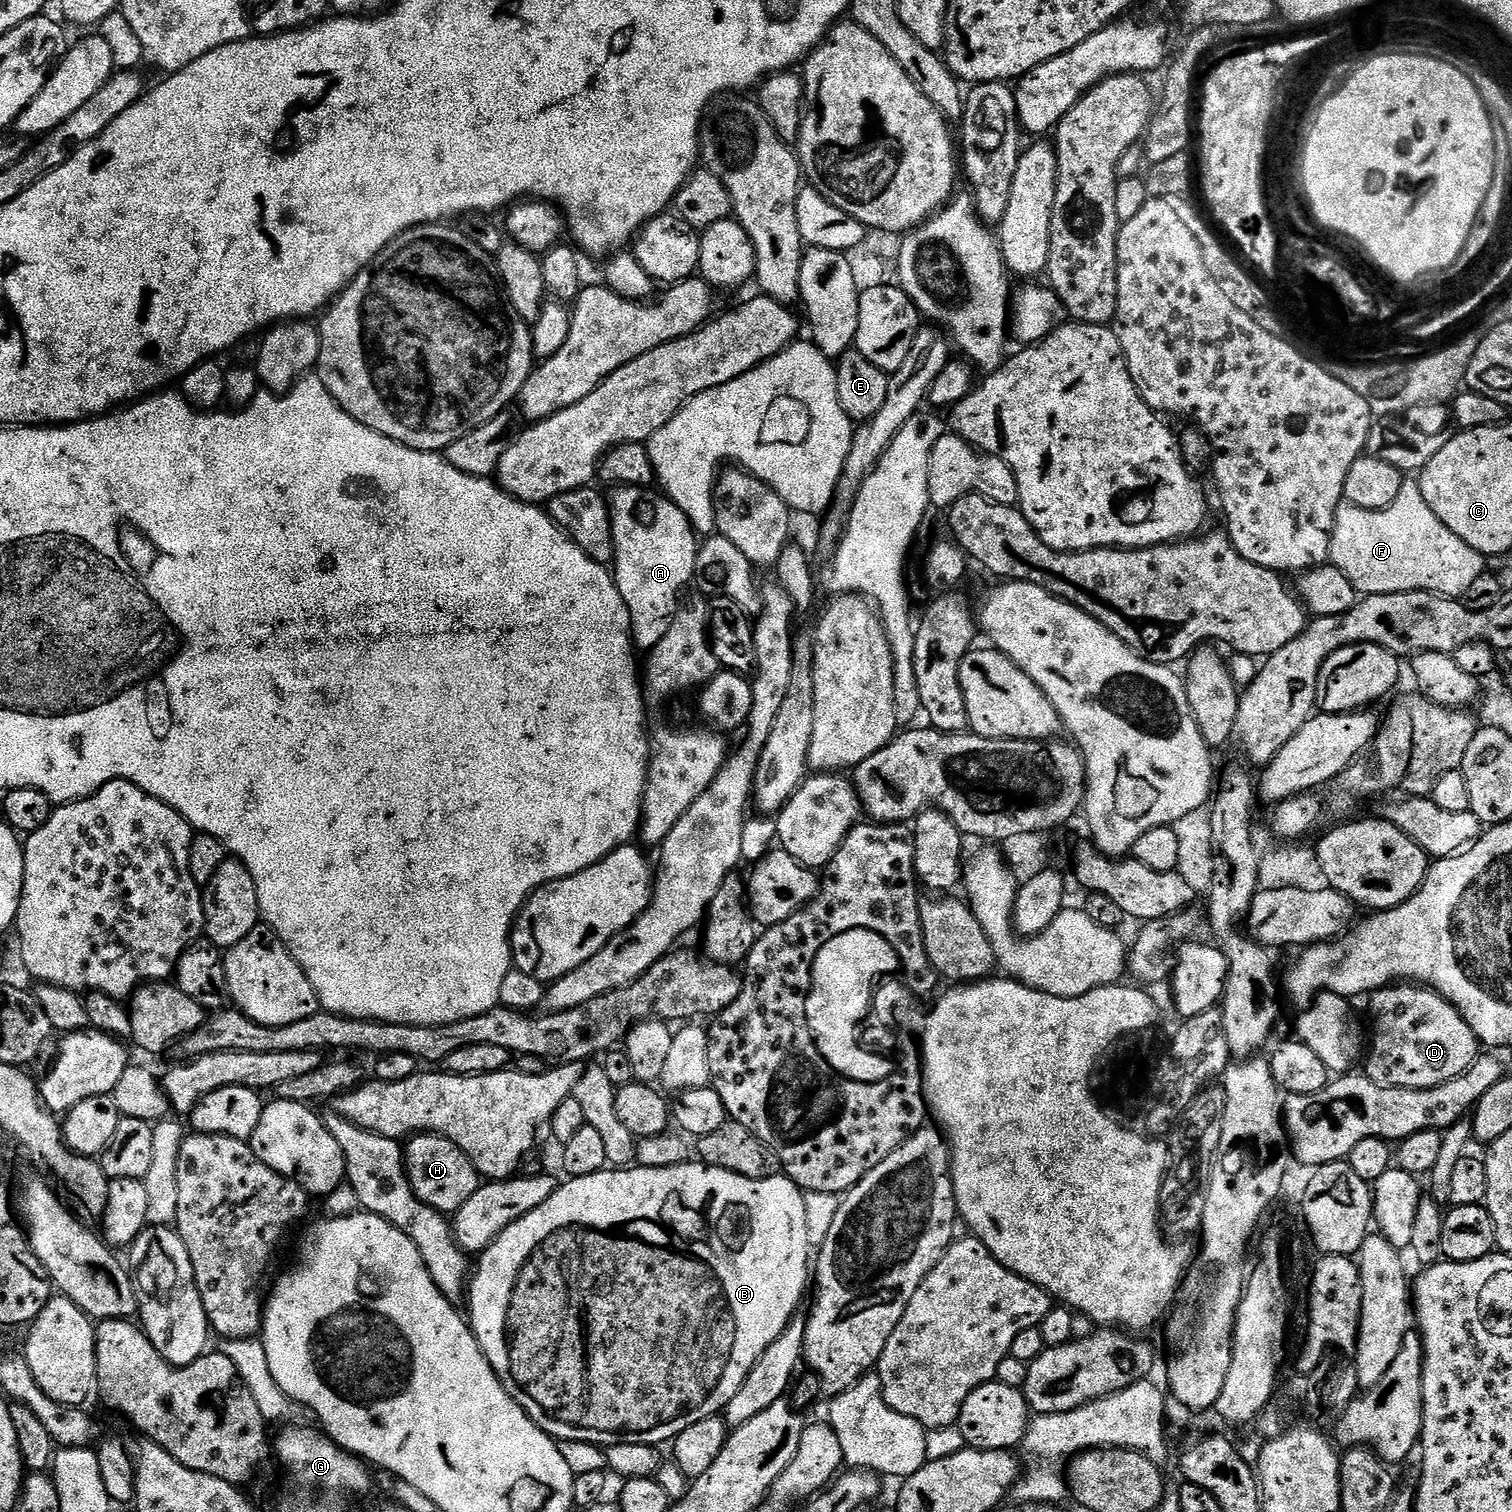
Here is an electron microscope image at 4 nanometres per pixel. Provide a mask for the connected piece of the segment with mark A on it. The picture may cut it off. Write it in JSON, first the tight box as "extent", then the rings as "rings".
{"extent":[608,485,698,652],"rings":[[[617,485],[608,496],[612,573],[630,614],[633,645],[648,652],[666,636],[680,608],[680,594],[695,581],[698,534],[674,501],[655,489]]]}

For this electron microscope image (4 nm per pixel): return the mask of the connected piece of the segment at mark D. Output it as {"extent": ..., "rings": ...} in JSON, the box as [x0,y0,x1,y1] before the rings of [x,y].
{"extent":[1362,982,1478,1086],"rings":[[[1397,982],[1371,993],[1371,1000],[1372,1049],[1369,1052],[1367,1049],[1368,1065],[1362,1068],[1362,1072],[1375,1084],[1435,1086],[1442,1082],[1450,1082],[1450,1078],[1455,1076],[1461,1076],[1476,1061],[1478,1041],[1474,1030],[1470,1030],[1460,1011],[1451,1002],[1432,988],[1415,982]]]}

